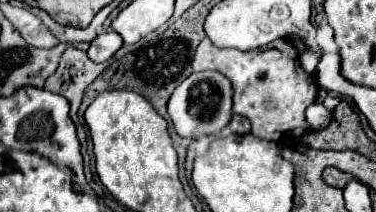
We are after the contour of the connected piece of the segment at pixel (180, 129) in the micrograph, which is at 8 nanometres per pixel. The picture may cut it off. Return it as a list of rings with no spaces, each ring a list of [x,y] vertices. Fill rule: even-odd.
[[[201,71],[189,75],[171,95],[167,103],[169,119],[173,121],[173,127],[177,135],[199,139],[201,135],[213,135],[217,137],[225,125],[229,125],[233,117],[233,89],[231,83],[225,79],[225,75],[217,71]]]

